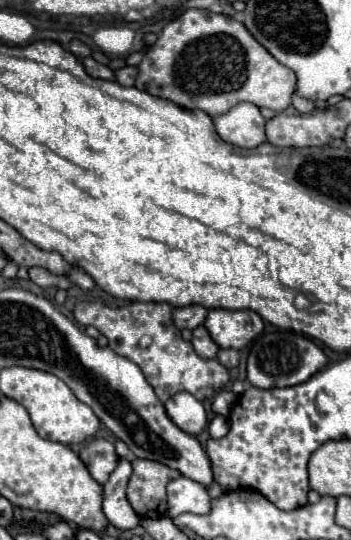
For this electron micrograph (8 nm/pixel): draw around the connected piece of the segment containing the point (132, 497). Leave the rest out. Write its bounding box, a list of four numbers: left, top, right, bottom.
[127,459,181,519]

